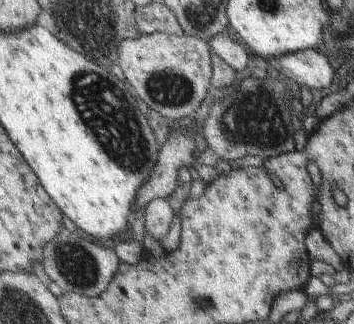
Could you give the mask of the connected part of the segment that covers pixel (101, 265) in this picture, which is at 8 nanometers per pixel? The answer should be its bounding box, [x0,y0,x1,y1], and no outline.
[43,227,121,297]

